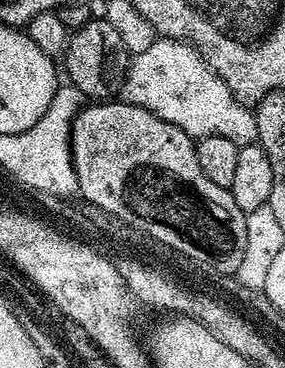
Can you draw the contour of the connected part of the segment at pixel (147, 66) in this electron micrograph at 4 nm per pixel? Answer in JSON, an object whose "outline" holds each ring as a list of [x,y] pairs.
{"outline":[[[156,39],[153,47],[134,54],[121,82],[121,97],[127,104],[140,105],[145,111],[181,127],[181,131],[185,131],[193,139],[221,136],[231,140],[238,147],[256,144],[259,139],[254,112],[231,94],[227,84],[207,66],[195,46],[185,41]]]}

